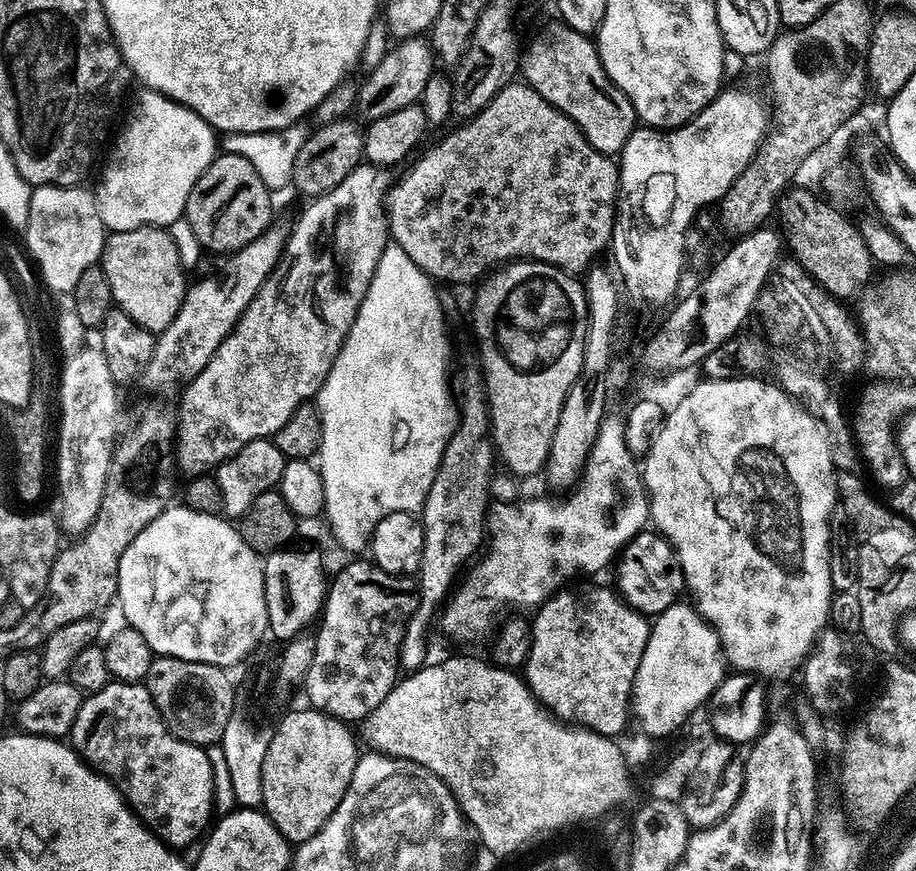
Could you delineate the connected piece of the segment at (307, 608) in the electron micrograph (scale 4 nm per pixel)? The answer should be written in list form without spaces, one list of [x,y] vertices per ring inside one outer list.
[[[285,546],[275,552],[269,552],[264,560],[264,597],[268,615],[268,632],[276,635],[280,642],[287,642],[295,636],[307,633],[319,621],[324,611],[324,599],[328,597],[330,576],[329,573],[324,573],[324,560],[320,557],[319,550],[296,547]]]

